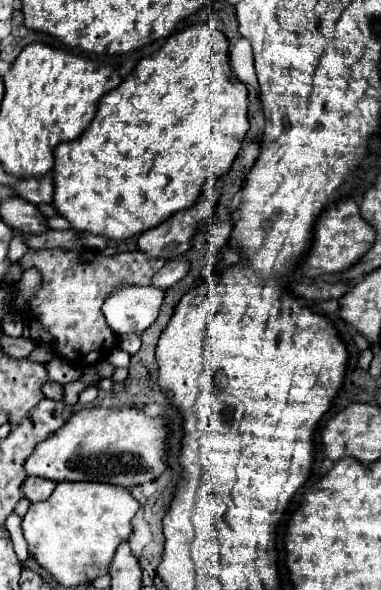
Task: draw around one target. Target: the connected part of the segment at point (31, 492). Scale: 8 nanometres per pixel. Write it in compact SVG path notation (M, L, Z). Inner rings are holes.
M27 477L23 481L23 493L31 503L37 503L37 501L45 501L53 493L55 485L57 485L55 481L43 477Z

